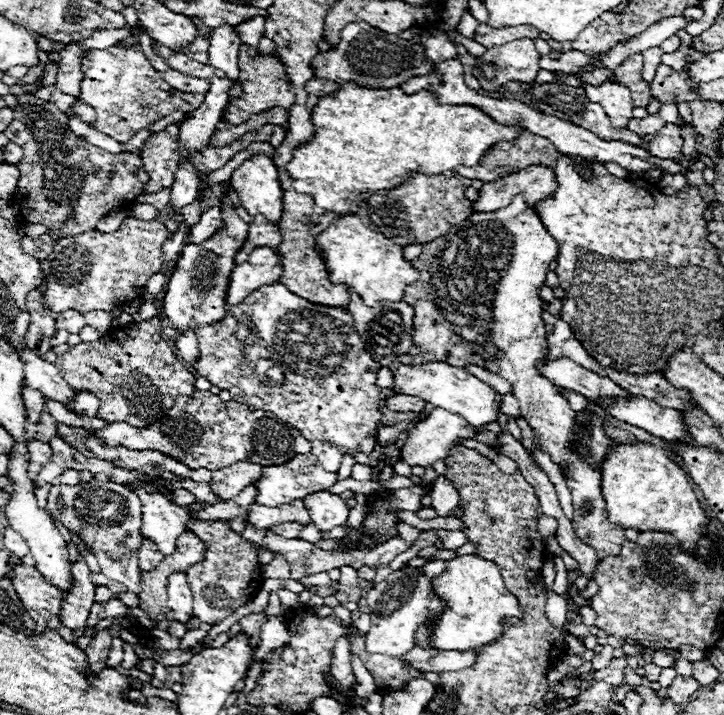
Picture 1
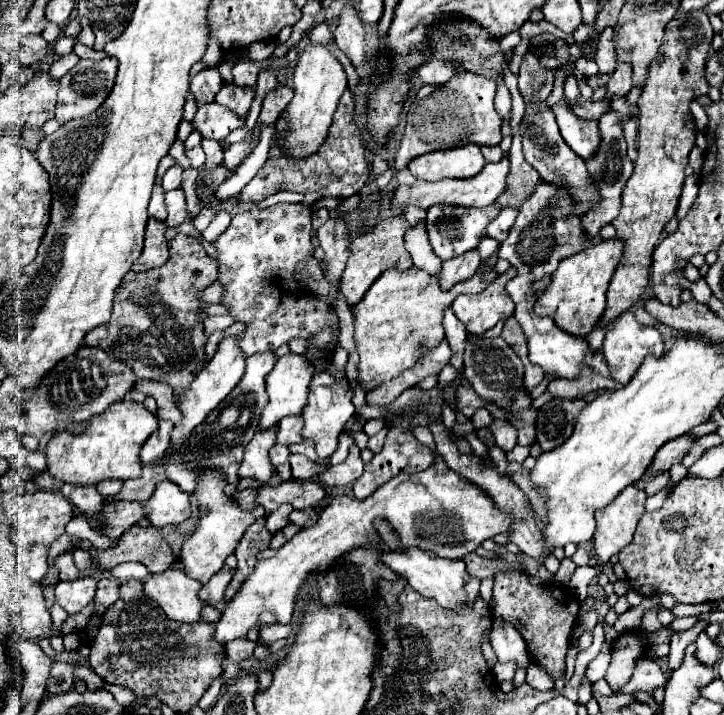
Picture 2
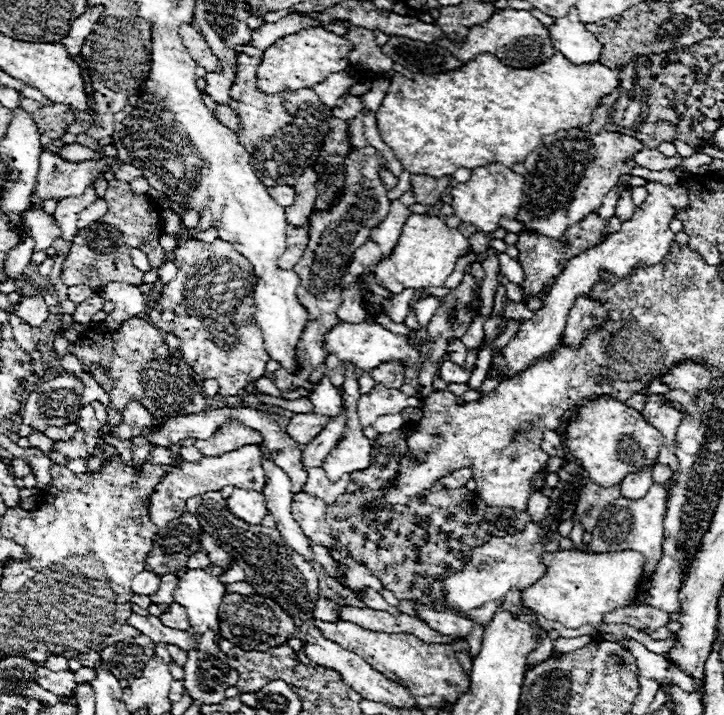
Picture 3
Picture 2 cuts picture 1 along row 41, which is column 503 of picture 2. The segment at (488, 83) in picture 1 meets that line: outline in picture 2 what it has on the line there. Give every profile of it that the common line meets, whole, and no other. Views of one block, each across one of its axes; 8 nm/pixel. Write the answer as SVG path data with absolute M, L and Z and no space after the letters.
M436 454L436 460L428 470L412 474L412 476L400 474L400 476L388 480L386 484L382 484L376 492L372 492L364 500L350 498L346 494L334 496L330 500L330 504L322 510L322 514L318 516L318 522L314 526L302 528L294 538L290 538L284 546L280 546L272 558L264 558L264 560L256 562L254 572L244 580L244 584L240 586L236 596L222 610L222 618L218 620L216 630L214 630L214 640L220 644L226 644L236 638L246 638L250 628L262 626L262 622L260 622L262 612L272 612L276 622L288 624L294 614L294 604L296 604L298 592L310 576L326 574L328 568L334 564L334 560L338 560L340 556L344 556L356 548L374 548L376 550L382 546L380 534L376 532L376 526L374 526L376 518L382 518L384 522L388 522L392 526L392 530L400 536L402 548L418 546L418 548L430 550L442 558L452 558L452 560L458 560L464 554L474 552L486 538L502 534L510 526L510 518L506 514L502 516L502 512L498 512L494 502L480 488L474 488L474 484L468 480L460 480L458 474L448 470L446 462Z

